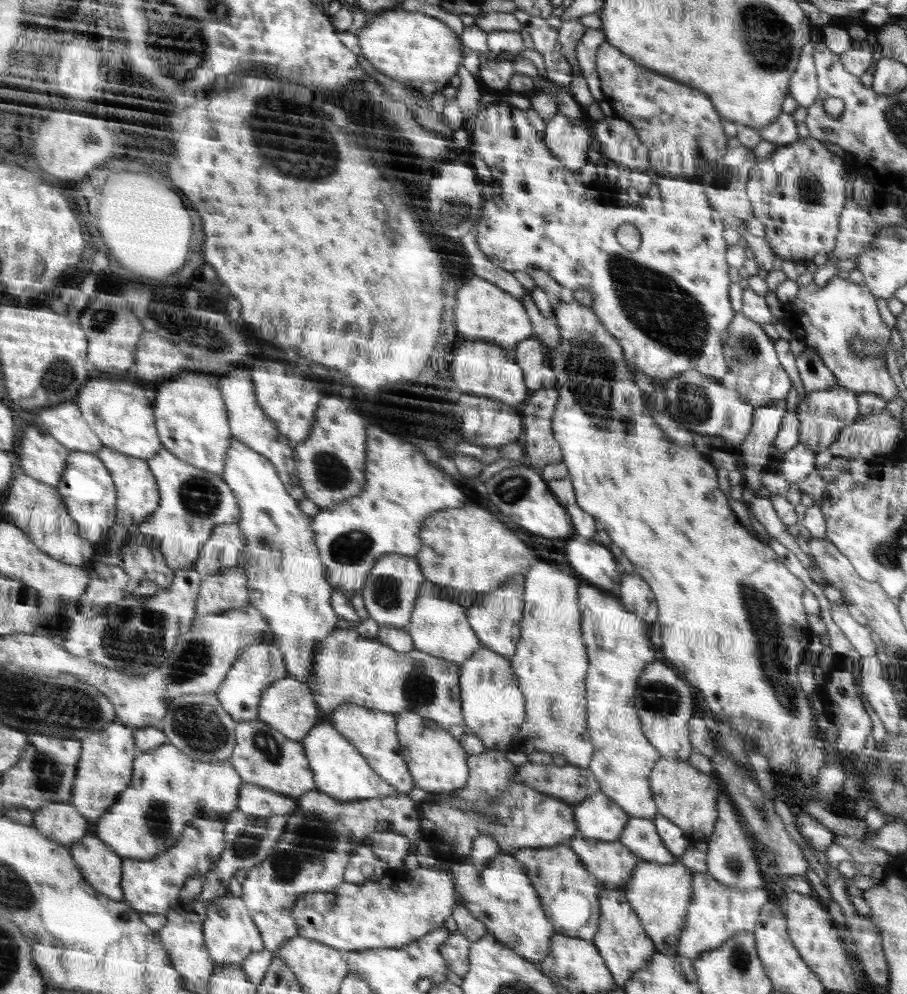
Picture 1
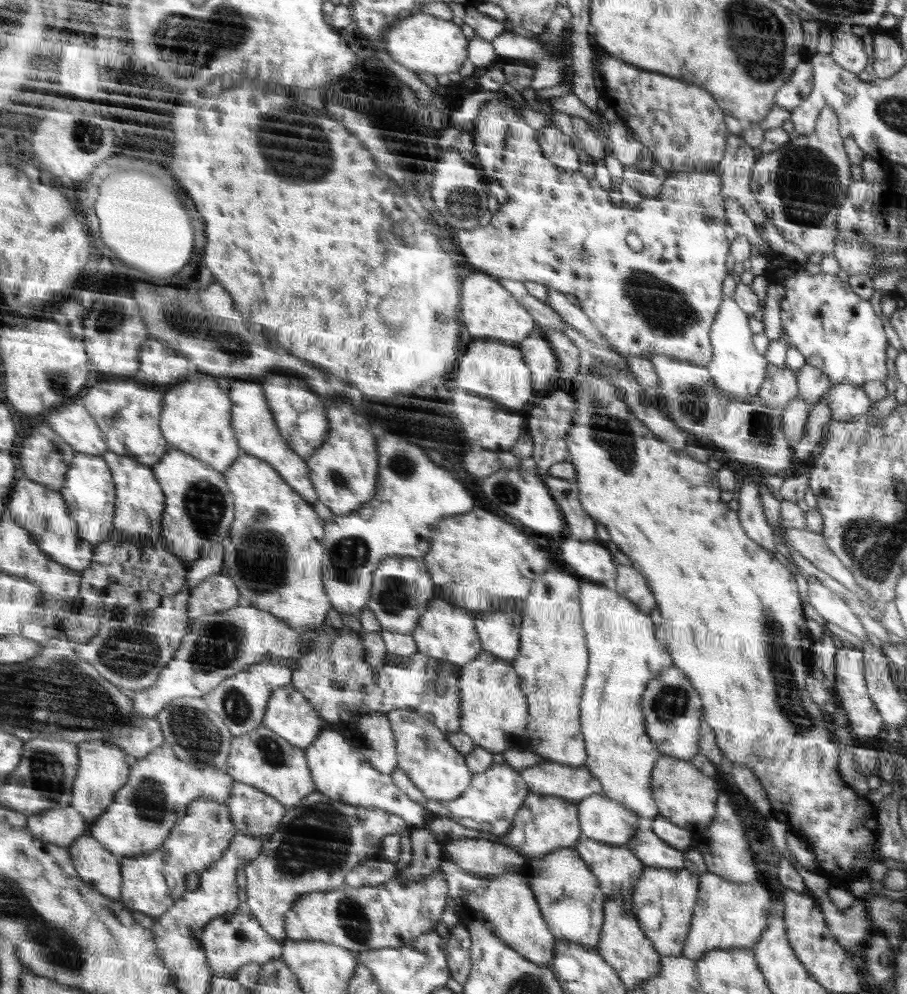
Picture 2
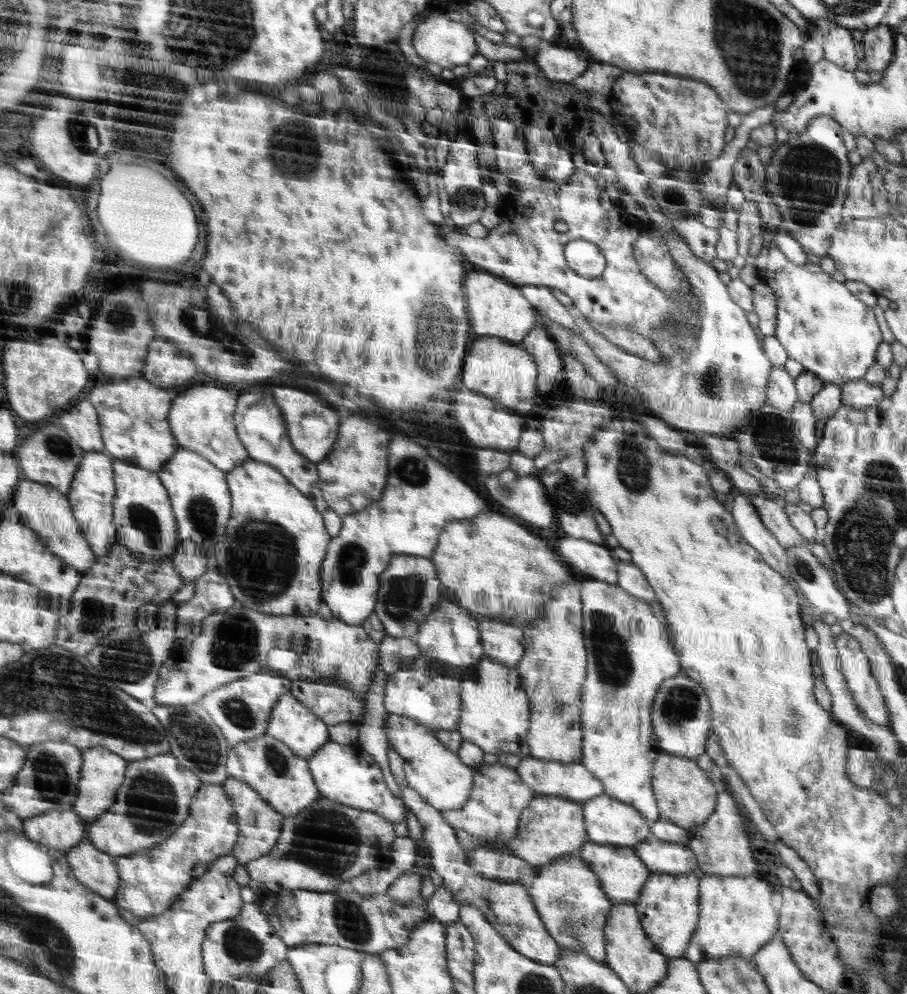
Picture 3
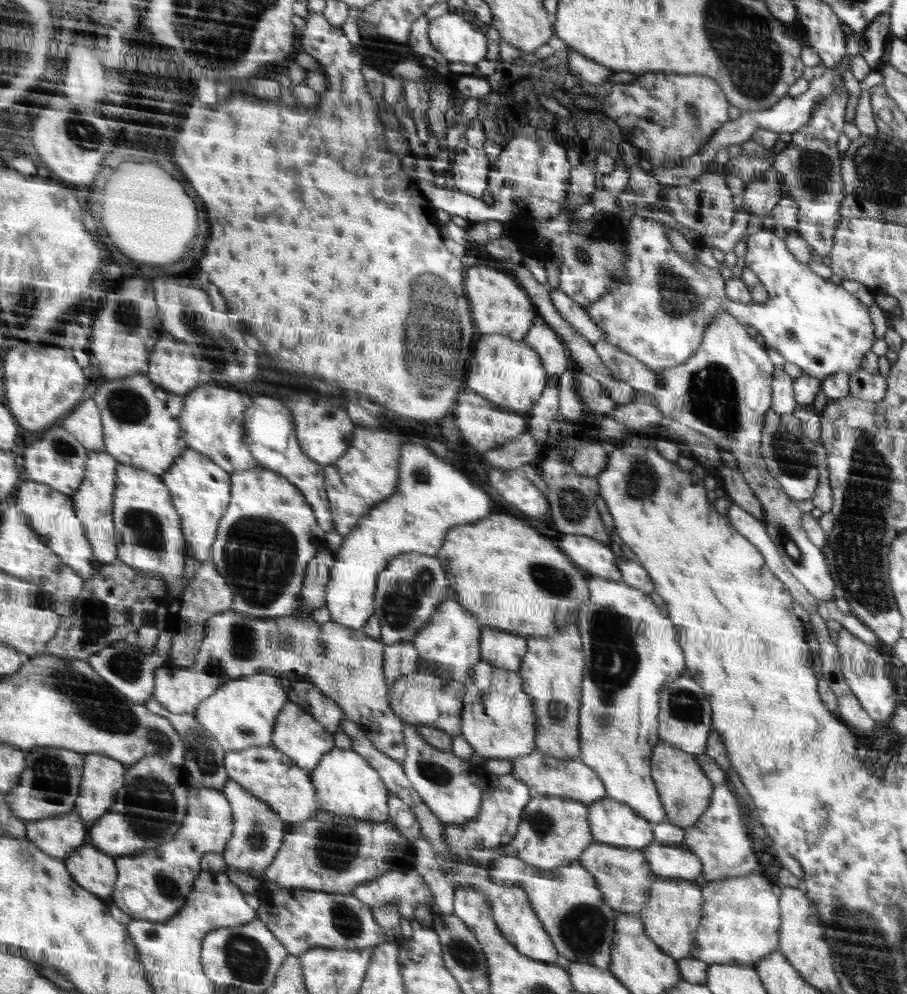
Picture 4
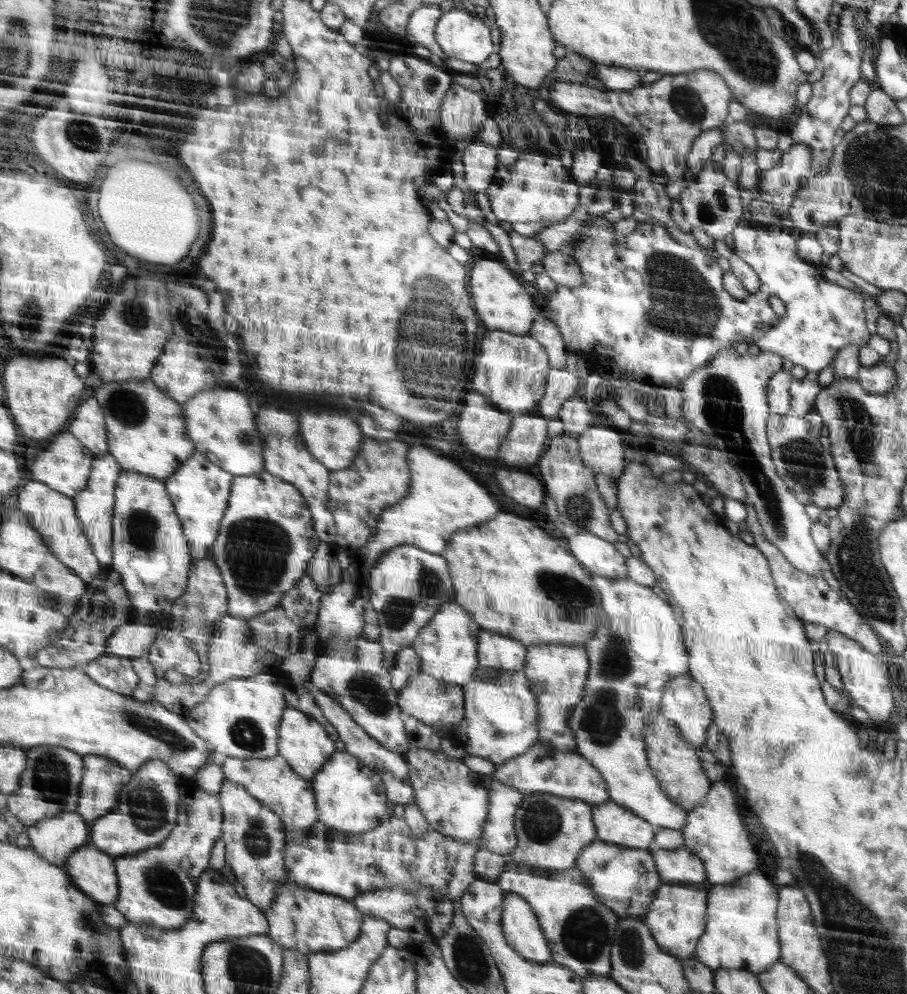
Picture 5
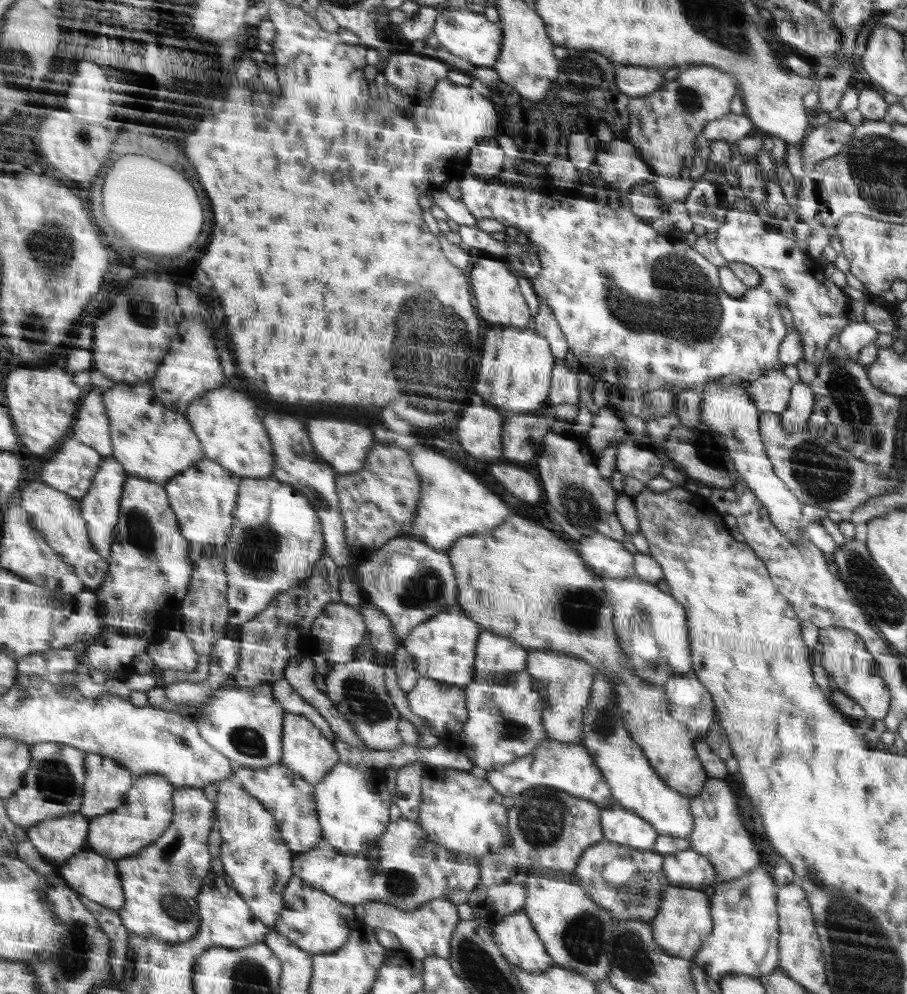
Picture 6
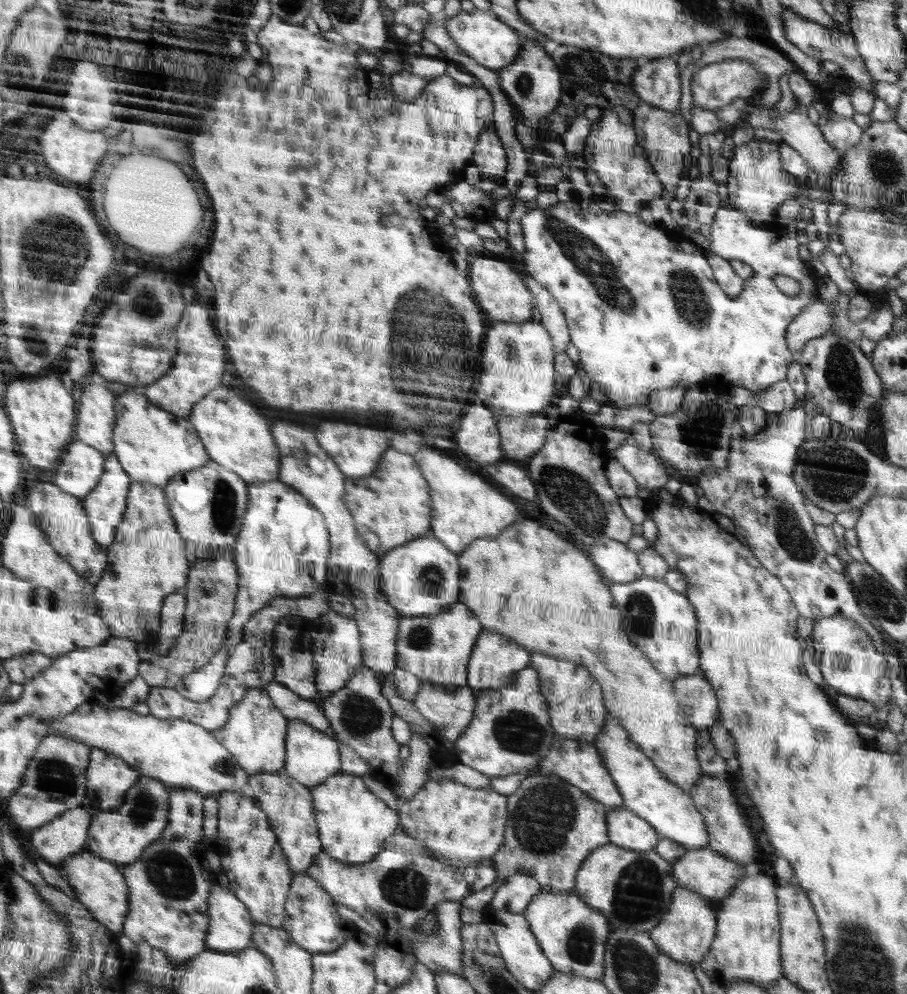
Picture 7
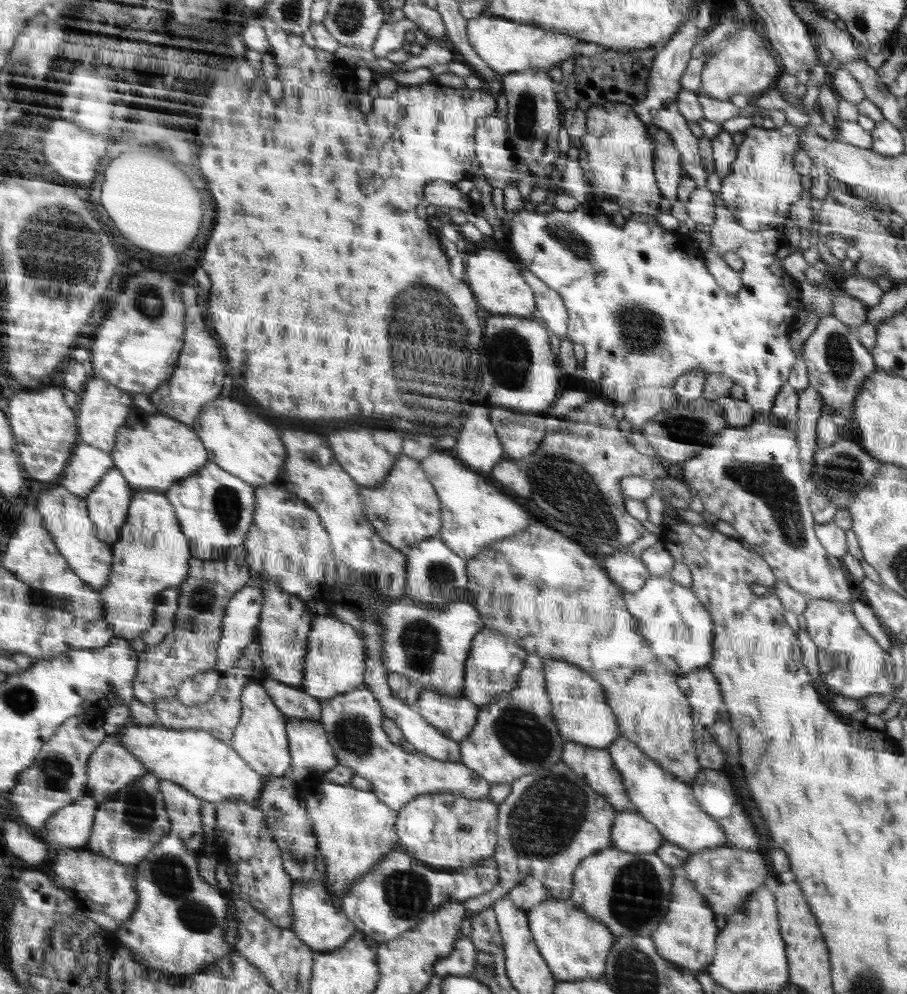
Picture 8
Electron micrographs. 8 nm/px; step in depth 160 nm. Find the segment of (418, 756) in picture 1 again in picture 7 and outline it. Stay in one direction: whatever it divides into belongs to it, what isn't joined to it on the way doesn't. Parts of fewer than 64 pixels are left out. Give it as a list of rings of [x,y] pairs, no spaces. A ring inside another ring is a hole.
[[[448,778],[426,780],[424,786],[411,797],[409,802],[399,802],[400,828],[410,833],[428,848],[432,849],[436,858],[451,864],[454,867],[475,867],[483,858],[493,857],[505,842],[505,828],[507,816],[508,798],[494,789],[476,789],[470,785],[460,784]]]

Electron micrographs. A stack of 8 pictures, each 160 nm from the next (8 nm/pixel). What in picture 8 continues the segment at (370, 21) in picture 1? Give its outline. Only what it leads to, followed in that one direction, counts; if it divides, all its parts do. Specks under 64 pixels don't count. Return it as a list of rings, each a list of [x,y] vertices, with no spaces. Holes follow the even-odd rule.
[[[491,14],[468,20],[466,24],[466,38],[470,47],[479,58],[489,64],[489,67],[499,77],[512,72],[534,70],[548,70],[553,66],[560,66],[566,58],[578,56],[574,54],[574,46],[580,42],[568,34],[548,32],[544,28],[538,28],[530,24],[512,22],[504,17],[494,17]]]

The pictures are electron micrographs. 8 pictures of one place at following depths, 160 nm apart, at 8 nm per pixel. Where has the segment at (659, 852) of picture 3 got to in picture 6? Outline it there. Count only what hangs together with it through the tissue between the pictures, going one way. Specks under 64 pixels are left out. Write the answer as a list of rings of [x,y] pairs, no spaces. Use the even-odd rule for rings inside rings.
[[[692,848],[668,854],[663,871],[671,885],[704,890],[717,883],[717,872],[711,860]]]

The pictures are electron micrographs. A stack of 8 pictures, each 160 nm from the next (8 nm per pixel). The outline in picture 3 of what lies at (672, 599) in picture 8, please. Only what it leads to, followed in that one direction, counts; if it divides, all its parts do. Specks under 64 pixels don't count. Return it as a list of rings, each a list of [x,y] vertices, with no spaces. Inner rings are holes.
[[[588,580],[582,587],[582,636],[587,654],[588,672],[581,698],[581,731],[583,734],[580,762],[603,781],[603,795],[624,801],[639,809],[653,824],[661,814],[654,792],[654,764],[664,752],[657,744],[651,721],[653,702],[660,685],[667,678],[681,674],[678,655],[666,626],[652,614],[647,601],[632,596],[618,584]]]

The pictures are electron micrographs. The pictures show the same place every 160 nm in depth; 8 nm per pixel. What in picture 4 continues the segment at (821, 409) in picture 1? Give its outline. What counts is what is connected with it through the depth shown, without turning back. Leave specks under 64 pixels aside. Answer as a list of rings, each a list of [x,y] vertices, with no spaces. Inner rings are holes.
[[[860,368],[849,374],[849,394],[865,401],[881,401],[887,394],[887,379],[879,372],[872,374]]]

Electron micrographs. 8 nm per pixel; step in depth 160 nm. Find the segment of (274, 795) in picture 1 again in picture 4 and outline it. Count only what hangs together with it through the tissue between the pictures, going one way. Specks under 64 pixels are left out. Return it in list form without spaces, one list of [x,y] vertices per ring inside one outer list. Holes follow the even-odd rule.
[[[228,780],[224,787],[220,789],[232,804],[234,832],[227,843],[222,856],[227,866],[232,866],[250,874],[252,878],[261,880],[264,871],[271,866],[279,848],[286,838],[284,832],[285,822],[275,810],[273,810],[267,801],[263,801],[253,793],[249,793],[243,785],[238,782]]]

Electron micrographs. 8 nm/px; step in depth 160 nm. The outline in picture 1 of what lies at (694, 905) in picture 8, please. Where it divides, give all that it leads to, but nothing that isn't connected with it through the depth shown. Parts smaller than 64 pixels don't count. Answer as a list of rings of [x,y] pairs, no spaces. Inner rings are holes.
[[[676,860],[672,864],[660,864],[652,861],[639,861],[631,879],[624,886],[627,900],[632,900],[632,908],[640,912],[639,919],[644,920],[648,936],[652,936],[655,950],[666,956],[676,955],[679,938],[687,926],[687,910],[693,891],[694,873],[687,865]]]

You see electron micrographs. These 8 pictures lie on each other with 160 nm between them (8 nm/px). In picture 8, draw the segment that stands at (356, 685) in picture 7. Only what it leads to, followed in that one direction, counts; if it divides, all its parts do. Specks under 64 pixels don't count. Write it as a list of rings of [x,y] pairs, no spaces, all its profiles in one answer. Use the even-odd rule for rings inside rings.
[[[365,686],[355,691],[320,700],[322,718],[319,722],[327,729],[331,747],[339,759],[339,764],[347,766],[356,775],[366,778],[372,784],[372,792],[391,809],[399,811],[411,800],[421,795],[440,792],[460,793],[468,800],[483,799],[489,795],[491,782],[484,780],[475,769],[461,762],[434,760],[426,754],[408,753],[401,745],[392,744],[382,728],[385,717],[382,705],[372,689]]]

